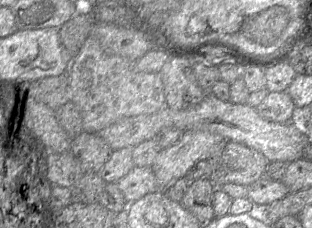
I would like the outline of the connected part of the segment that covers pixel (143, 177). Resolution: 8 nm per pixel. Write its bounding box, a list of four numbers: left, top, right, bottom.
[117,166,160,207]

